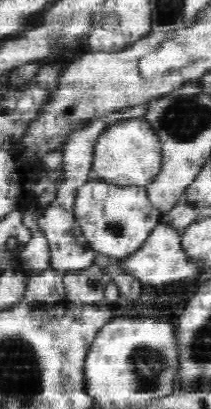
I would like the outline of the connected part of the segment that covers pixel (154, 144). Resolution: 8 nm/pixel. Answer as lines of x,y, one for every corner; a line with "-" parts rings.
129,118
117,123
98,137
94,149
92,176
118,186
147,187
162,170
163,146
159,134
145,118

